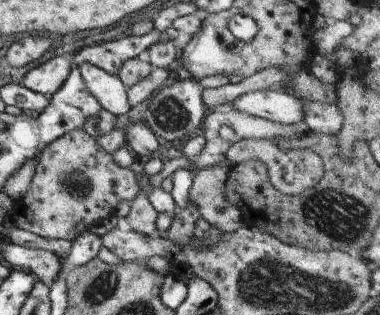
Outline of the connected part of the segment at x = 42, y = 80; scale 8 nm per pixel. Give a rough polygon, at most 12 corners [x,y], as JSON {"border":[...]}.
{"border":[[64,55],[28,71],[21,83],[51,97],[69,77]]}

